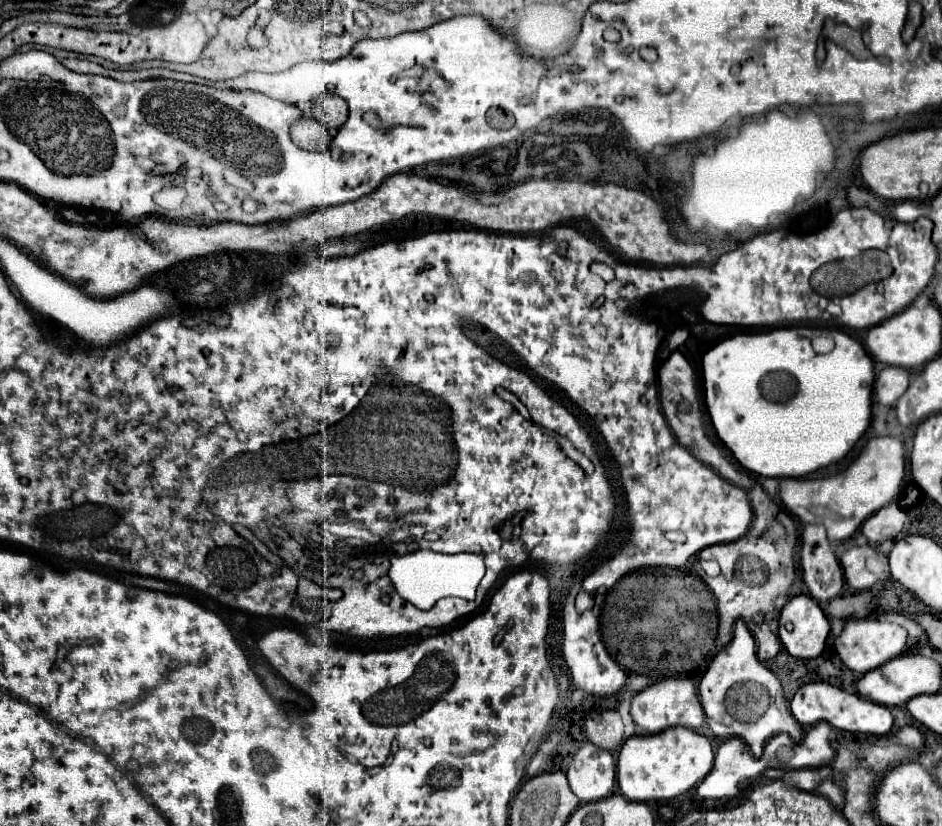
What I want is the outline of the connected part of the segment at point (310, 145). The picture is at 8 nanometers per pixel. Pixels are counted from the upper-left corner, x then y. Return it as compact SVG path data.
M301 117L291 125L291 139L305 151L325 151L331 143L329 131L313 117Z

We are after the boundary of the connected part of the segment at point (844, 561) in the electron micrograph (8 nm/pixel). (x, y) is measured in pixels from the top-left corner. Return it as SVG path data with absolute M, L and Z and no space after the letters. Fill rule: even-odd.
M871 545L849 547L841 555L841 567L845 573L845 581L851 589L863 591L875 587L879 581L885 581L889 575L887 555L879 553Z

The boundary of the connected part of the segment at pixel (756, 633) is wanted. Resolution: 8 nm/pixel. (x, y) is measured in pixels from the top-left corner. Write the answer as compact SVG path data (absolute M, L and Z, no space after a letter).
M753 625L751 633L757 641L757 657L761 661L769 661L781 651L781 641L771 633L769 625Z

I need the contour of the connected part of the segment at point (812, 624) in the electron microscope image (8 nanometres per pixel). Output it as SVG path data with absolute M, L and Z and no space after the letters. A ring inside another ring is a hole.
M797 595L789 599L781 611L779 633L789 655L797 659L815 659L825 649L829 621L817 601L809 595ZM787 621L793 625L793 631L785 629Z

